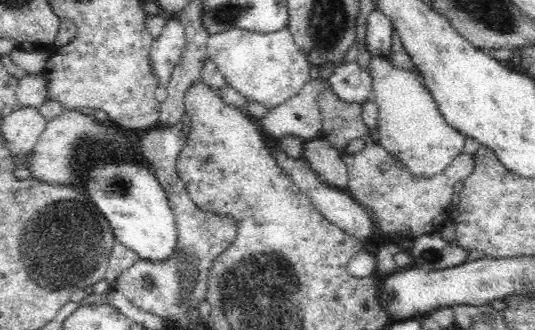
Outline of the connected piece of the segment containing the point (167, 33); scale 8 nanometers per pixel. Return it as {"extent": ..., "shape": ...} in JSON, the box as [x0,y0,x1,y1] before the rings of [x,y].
{"extent":[150,17,186,87],"shape":[[[176,17],[166,19],[166,25],[162,29],[162,37],[154,41],[150,51],[150,67],[160,87],[168,87],[172,73],[182,57],[186,45],[184,27]]]}

